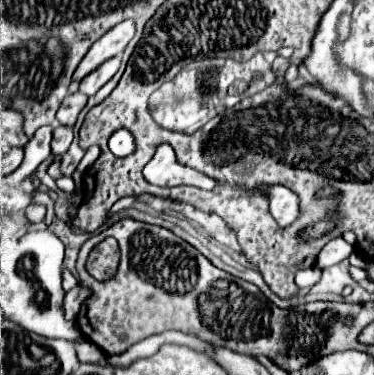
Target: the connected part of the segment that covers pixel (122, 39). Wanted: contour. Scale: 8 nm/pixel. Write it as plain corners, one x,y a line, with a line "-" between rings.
127,19
121,21
119,25
115,25
111,31
107,31
83,57
83,61
79,63
77,71
75,71
75,79
83,79
87,73
91,73
93,69
97,69
103,61
107,61
109,57
121,53
127,43
133,39
135,35
135,19

